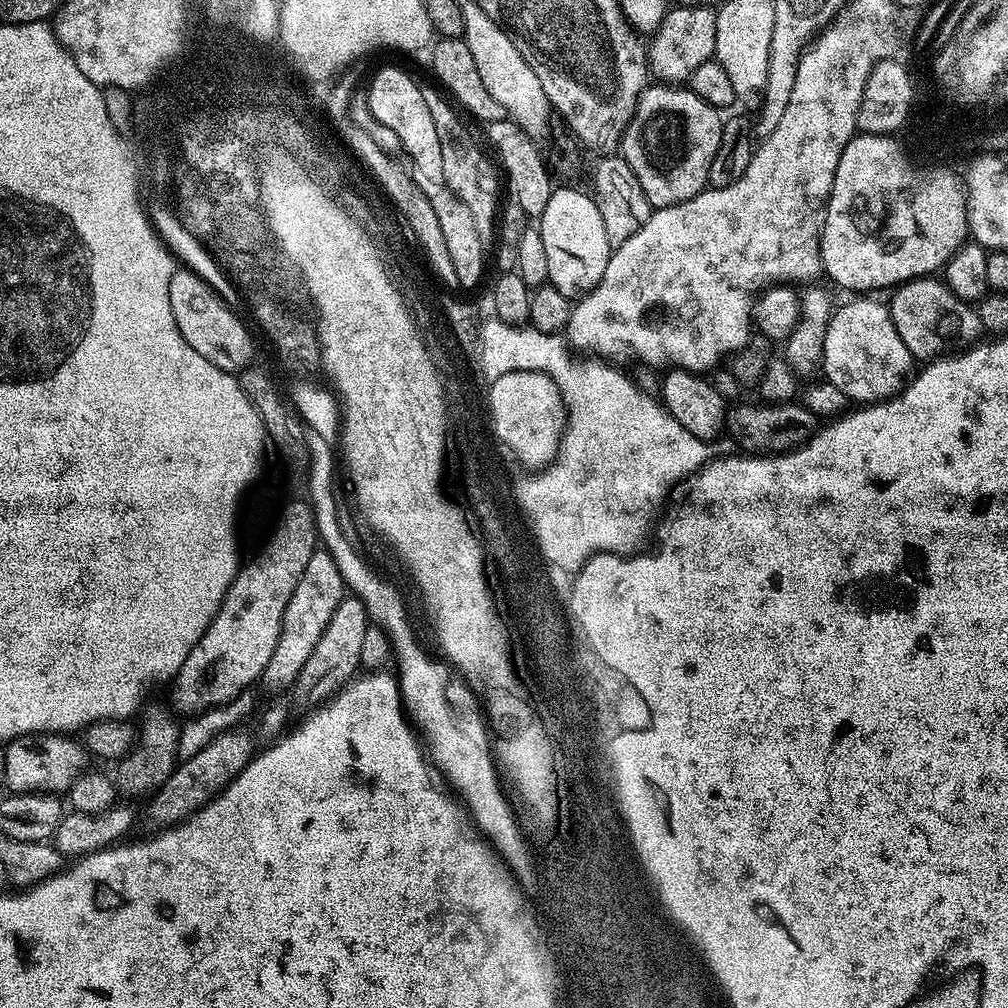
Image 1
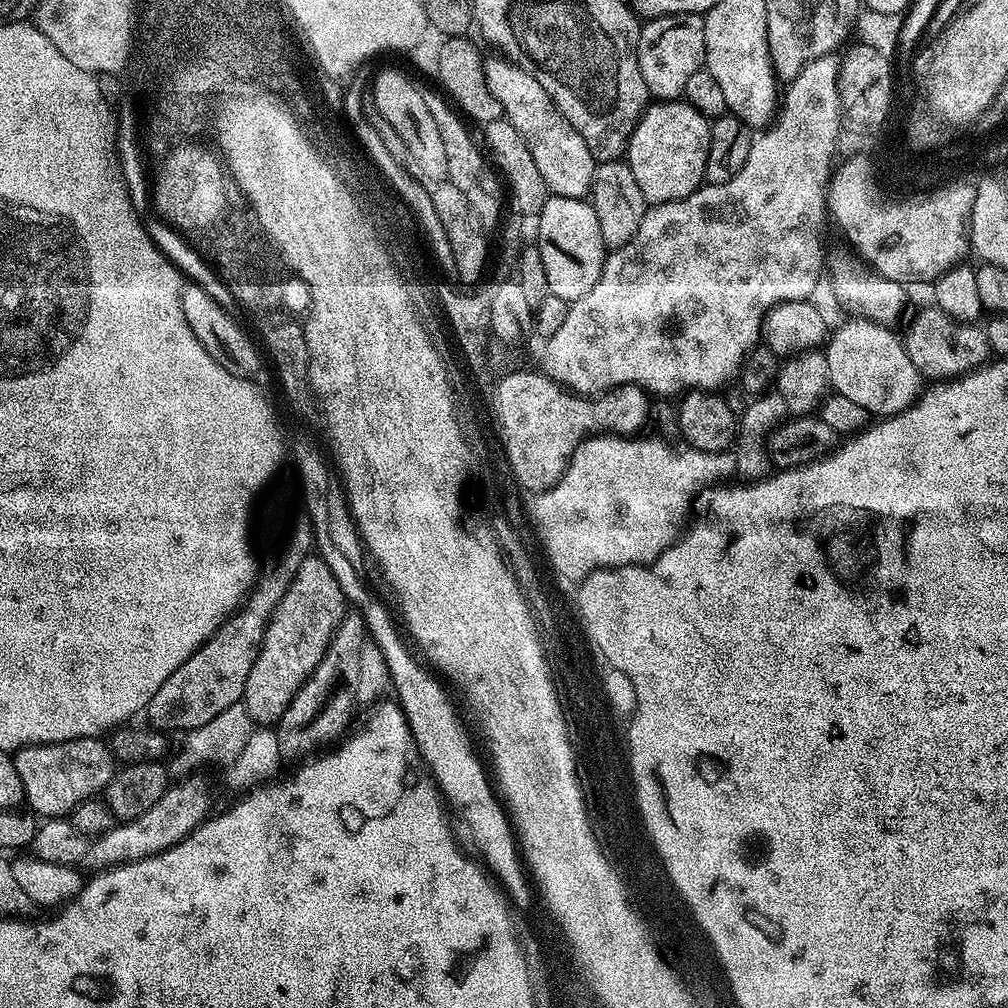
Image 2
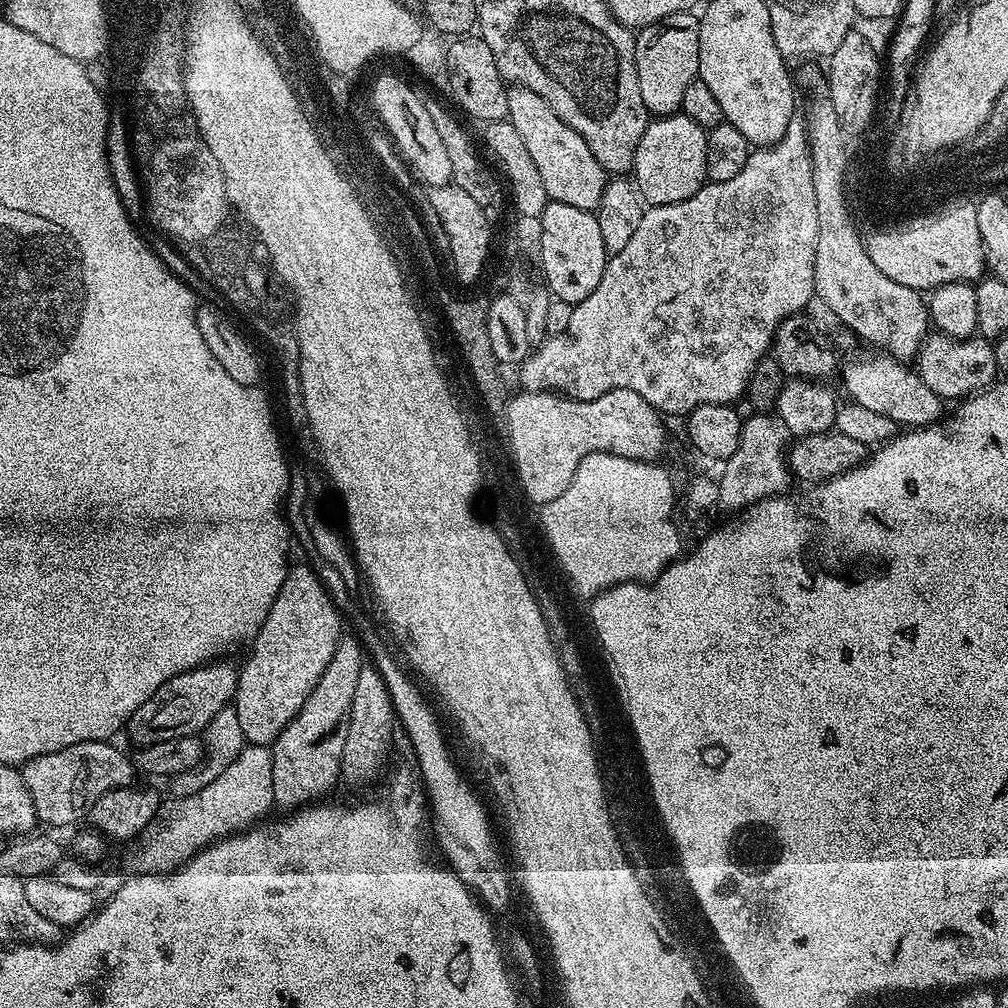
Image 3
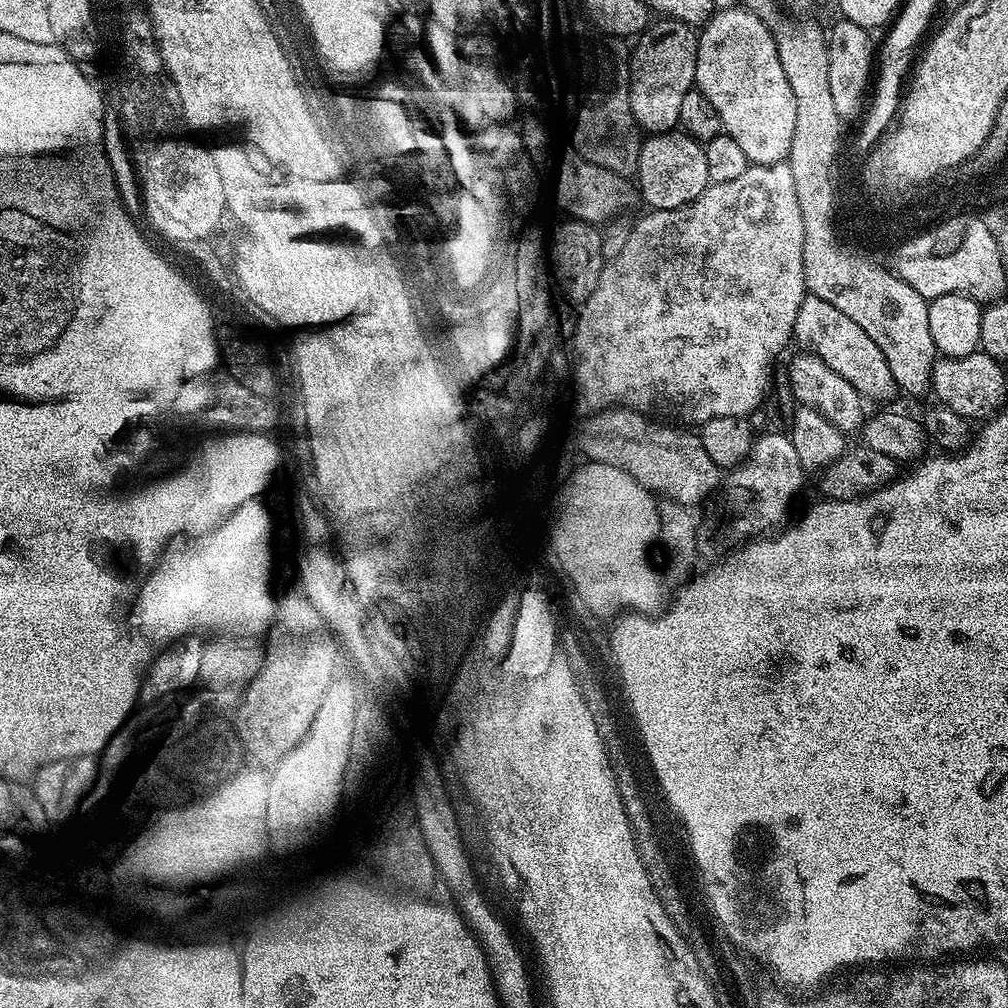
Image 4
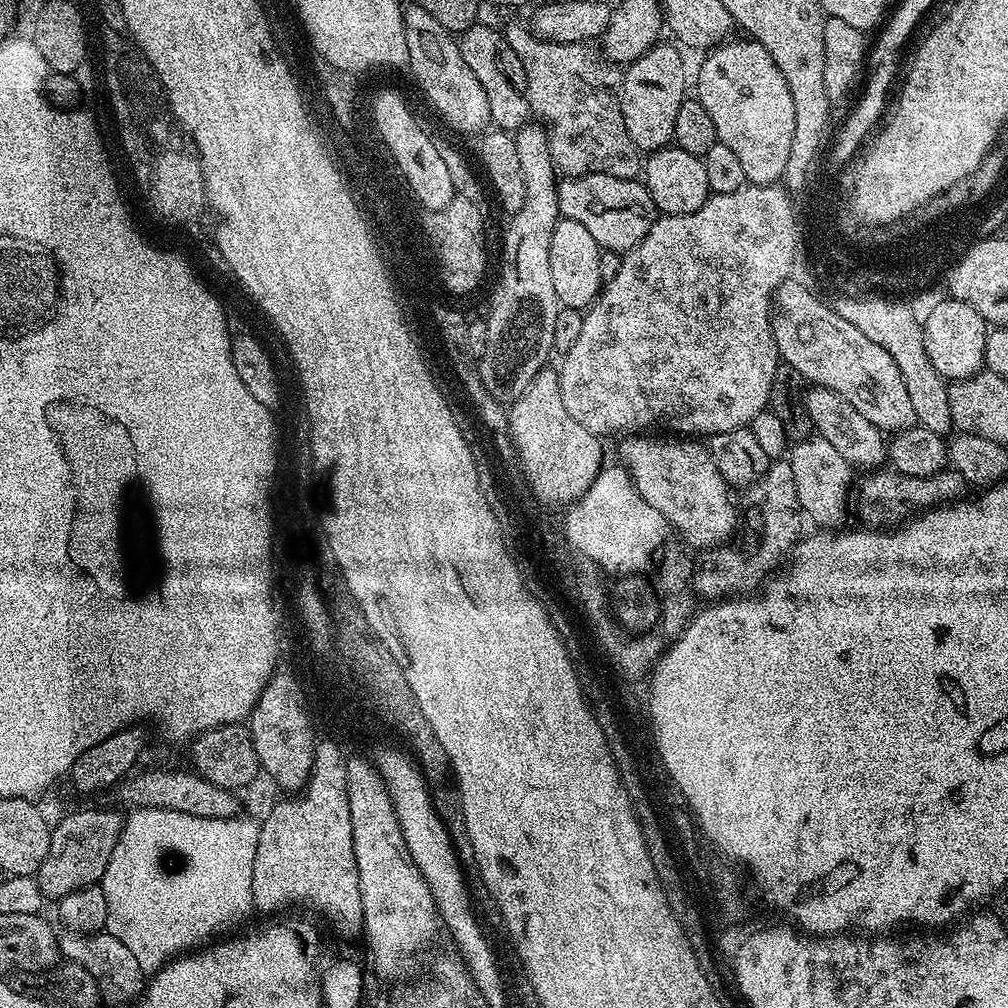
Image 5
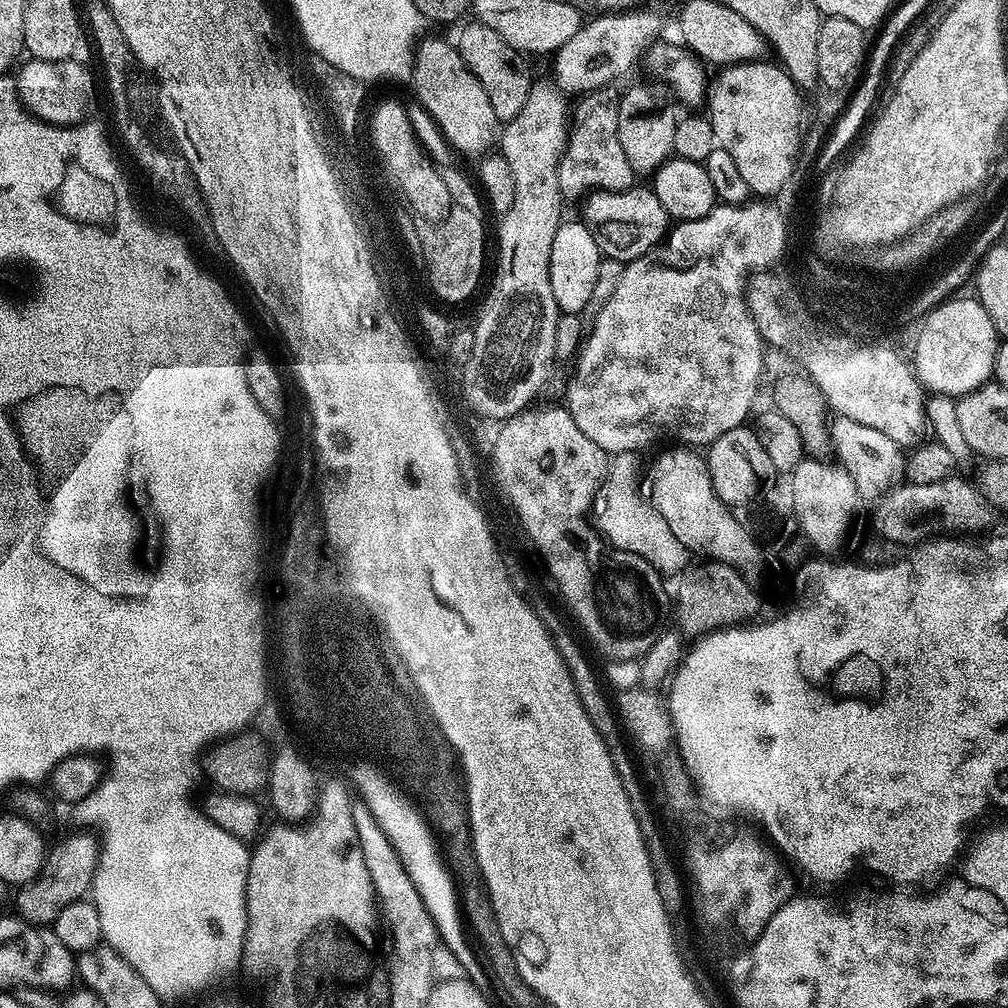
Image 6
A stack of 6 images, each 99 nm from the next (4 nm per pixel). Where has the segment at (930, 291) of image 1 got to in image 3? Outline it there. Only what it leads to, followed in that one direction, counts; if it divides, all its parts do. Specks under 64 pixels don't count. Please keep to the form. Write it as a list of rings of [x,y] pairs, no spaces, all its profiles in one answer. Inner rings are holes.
[[[943,334],[929,335],[914,361],[914,368],[922,382],[926,382],[926,386],[930,386],[930,390],[934,390],[934,394],[938,394],[944,402],[963,401],[992,387],[998,379],[993,341],[983,338],[956,340]]]

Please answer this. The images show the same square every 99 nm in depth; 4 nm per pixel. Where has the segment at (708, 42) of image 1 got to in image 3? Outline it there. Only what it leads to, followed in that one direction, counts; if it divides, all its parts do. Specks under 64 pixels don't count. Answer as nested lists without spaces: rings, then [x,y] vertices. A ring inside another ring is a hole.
[[[679,12],[670,14],[670,18],[662,18],[662,22],[654,22],[654,26],[646,26],[635,33],[638,90],[642,90],[642,102],[653,117],[679,113],[686,86],[699,77],[699,29],[700,21],[692,12]]]

